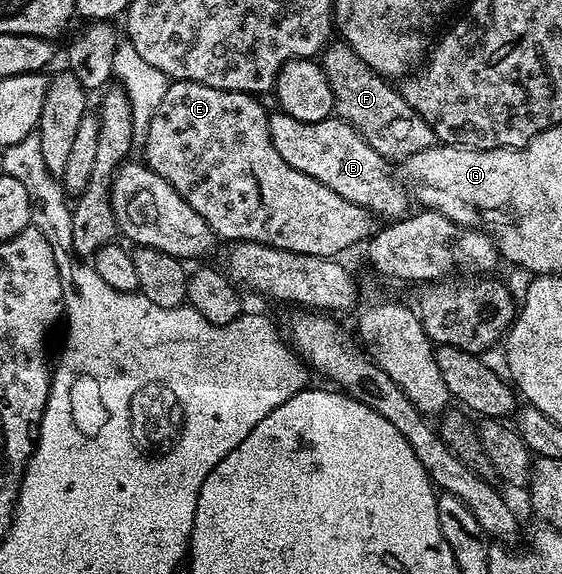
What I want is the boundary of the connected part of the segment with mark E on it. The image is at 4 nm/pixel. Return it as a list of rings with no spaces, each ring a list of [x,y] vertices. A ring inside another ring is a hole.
[[[171,80],[166,86],[164,99],[157,111],[154,112],[154,118],[150,121],[150,126],[147,127],[144,134],[144,140],[146,140],[145,164],[149,165],[152,171],[156,171],[156,175],[160,175],[160,179],[172,183],[172,187],[176,187],[176,191],[189,203],[192,211],[196,211],[196,215],[203,217],[208,223],[208,227],[212,227],[214,234],[219,238],[227,237],[227,242],[230,243],[235,241],[255,241],[261,245],[292,251],[300,255],[337,258],[342,255],[338,253],[352,248],[353,245],[360,244],[362,240],[363,244],[367,239],[373,237],[376,232],[374,214],[369,213],[364,207],[360,207],[356,203],[348,203],[348,199],[336,195],[336,191],[332,191],[332,187],[324,187],[324,183],[312,179],[312,175],[304,175],[304,171],[296,171],[296,167],[288,167],[288,163],[284,163],[284,158],[276,152],[276,147],[272,147],[270,113],[258,101],[261,100],[249,93],[233,93],[232,91],[201,85],[195,81]]]

